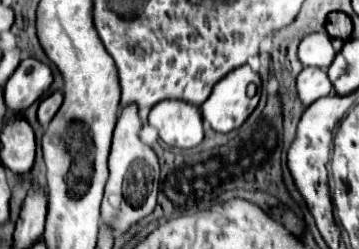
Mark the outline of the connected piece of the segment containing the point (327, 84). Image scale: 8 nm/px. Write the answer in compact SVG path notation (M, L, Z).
M305 67L297 77L297 95L303 107L309 107L313 101L331 93L331 81L327 73L319 67Z

